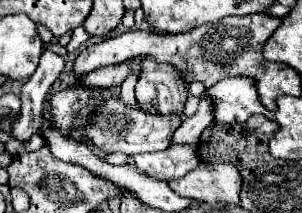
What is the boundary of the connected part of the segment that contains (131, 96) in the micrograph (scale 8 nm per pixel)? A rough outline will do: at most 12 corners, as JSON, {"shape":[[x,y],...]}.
{"shape":[[132,74],[121,84],[120,96],[124,104],[134,108],[135,85]]}

